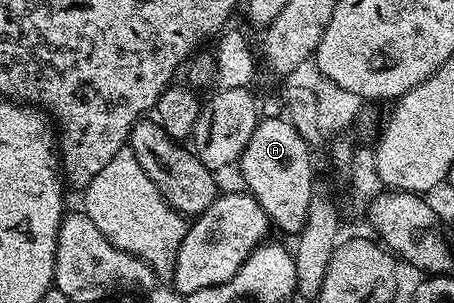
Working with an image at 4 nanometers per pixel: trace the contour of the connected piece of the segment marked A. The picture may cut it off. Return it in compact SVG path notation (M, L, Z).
M284 116L265 117L258 120L255 135L251 135L239 162L244 188L263 207L274 226L285 233L296 235L305 225L307 211L311 207L313 157L311 146Z

